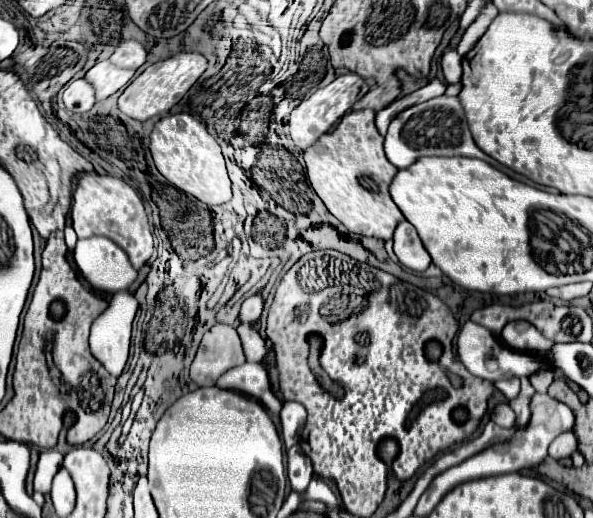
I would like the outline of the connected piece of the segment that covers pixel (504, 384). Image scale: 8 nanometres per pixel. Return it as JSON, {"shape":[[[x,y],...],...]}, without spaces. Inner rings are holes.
{"shape":[[[518,378],[502,380],[495,383],[495,387],[511,401],[520,391],[520,380]]]}

